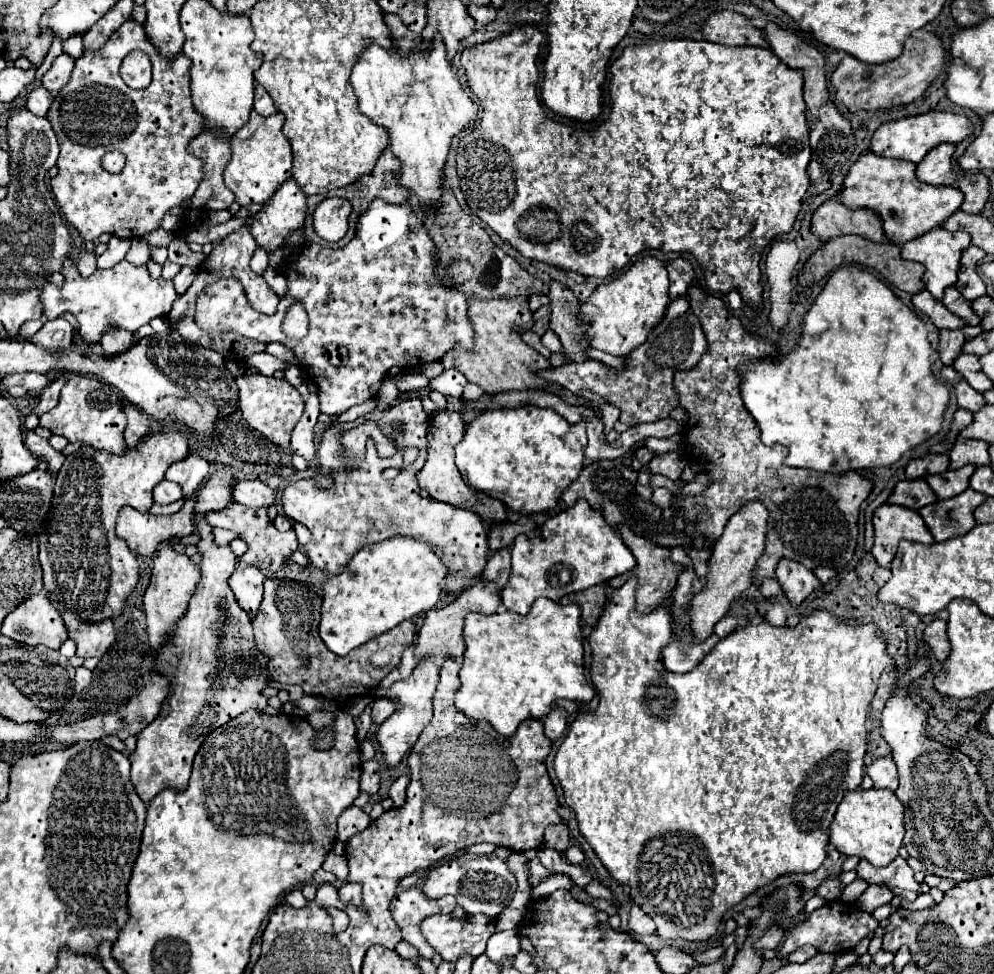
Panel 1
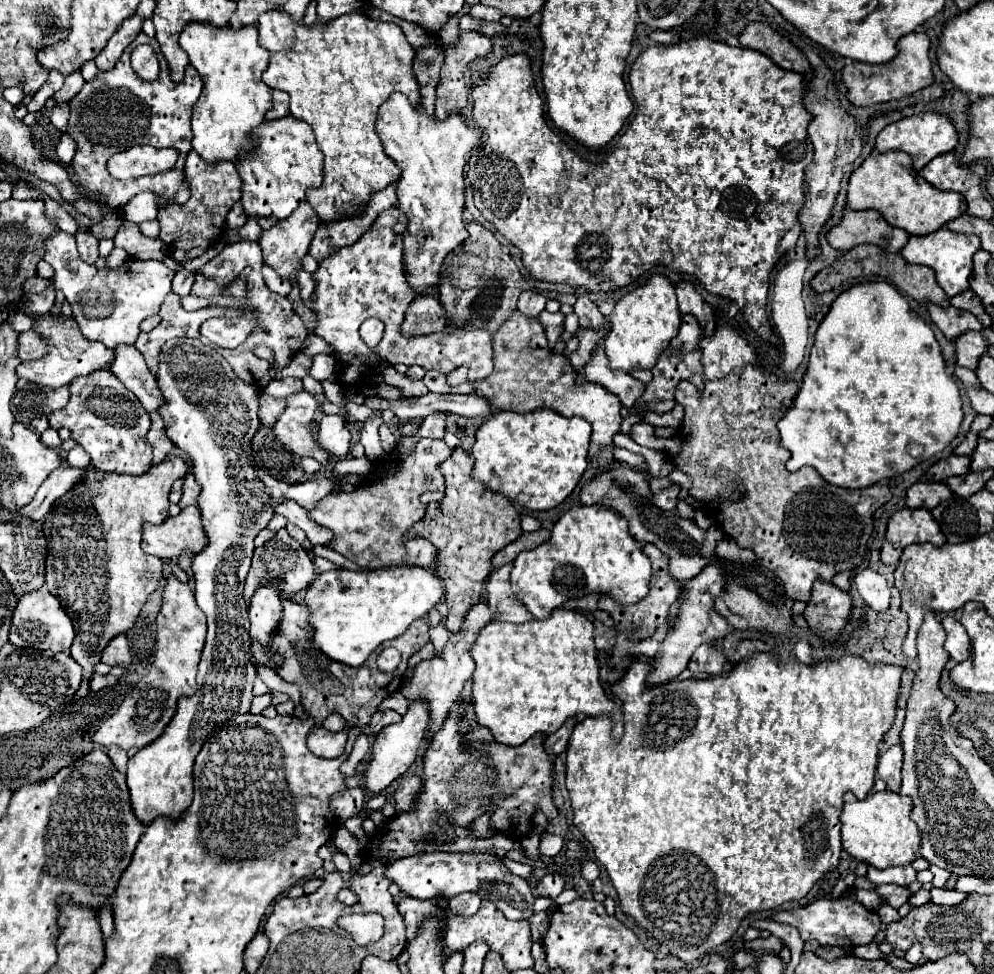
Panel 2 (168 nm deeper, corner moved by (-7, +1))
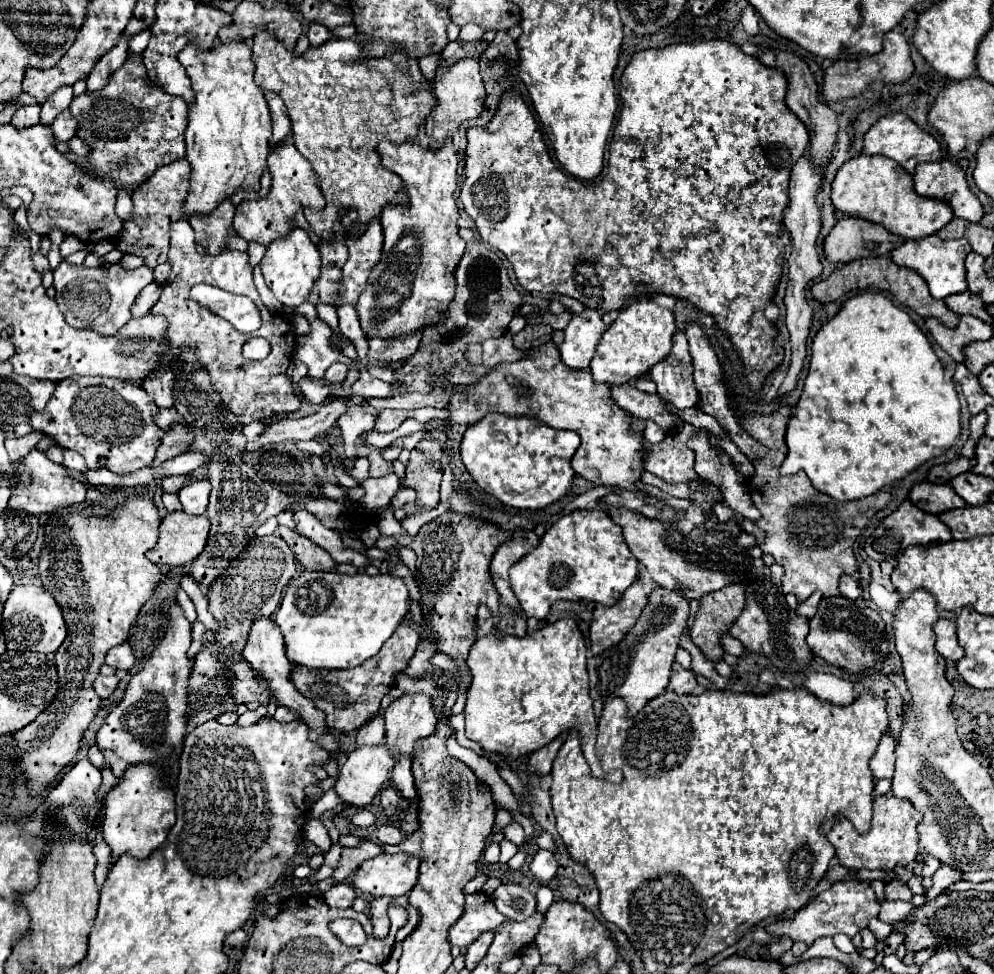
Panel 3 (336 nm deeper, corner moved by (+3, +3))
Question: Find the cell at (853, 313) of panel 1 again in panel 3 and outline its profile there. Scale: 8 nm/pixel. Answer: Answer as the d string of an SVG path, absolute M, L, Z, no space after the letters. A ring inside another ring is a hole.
M856 293L854 297L846 299L840 307L840 311L822 325L822 329L814 335L812 339L812 357L810 357L810 367L808 367L808 377L806 377L806 385L804 391L800 395L798 405L794 407L790 421L788 421L788 429L786 429L786 445L788 445L788 455L780 467L782 475L794 475L796 471L804 471L808 475L808 479L812 481L812 485L822 491L828 493L832 499L836 501L852 501L852 499L862 499L868 497L872 493L876 493L880 487L890 485L892 481L898 481L902 477L906 477L912 469L916 469L918 465L922 465L924 461L942 455L948 447L952 447L956 443L960 435L960 403L958 403L958 395L952 383L944 381L944 371L942 371L942 363L938 361L936 353L930 347L930 341L926 339L926 335L918 329L918 325L910 319L910 315L904 309L898 309L886 295L882 293Z

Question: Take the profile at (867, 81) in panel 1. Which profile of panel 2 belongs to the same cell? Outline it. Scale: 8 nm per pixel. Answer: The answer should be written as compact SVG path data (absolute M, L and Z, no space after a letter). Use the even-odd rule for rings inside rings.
M908 33L898 41L898 54L892 61L882 65L866 65L866 63L850 63L842 69L842 83L848 89L848 101L852 105L876 105L892 99L900 99L906 95L912 95L924 87L928 87L934 81L932 65L930 65L930 39L920 33Z

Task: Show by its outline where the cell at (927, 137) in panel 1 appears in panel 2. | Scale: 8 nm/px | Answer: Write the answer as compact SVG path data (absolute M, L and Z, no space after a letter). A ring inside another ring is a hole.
M920 113L920 115L906 117L902 121L890 123L876 137L876 149L880 153L892 151L892 149L908 153L912 157L914 171L920 171L934 157L938 157L942 153L950 153L956 147L956 143L958 143L958 133L956 133L952 121L946 115L938 115L938 113Z

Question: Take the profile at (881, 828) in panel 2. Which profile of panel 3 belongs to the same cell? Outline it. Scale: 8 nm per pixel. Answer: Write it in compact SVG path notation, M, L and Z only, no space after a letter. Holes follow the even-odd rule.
M892 795L874 797L874 817L868 833L858 833L854 825L838 815L836 825L828 833L828 841L836 847L838 861L848 869L892 869L894 865L908 865L918 855L918 833L916 825L920 813L912 807L908 799L898 799Z

